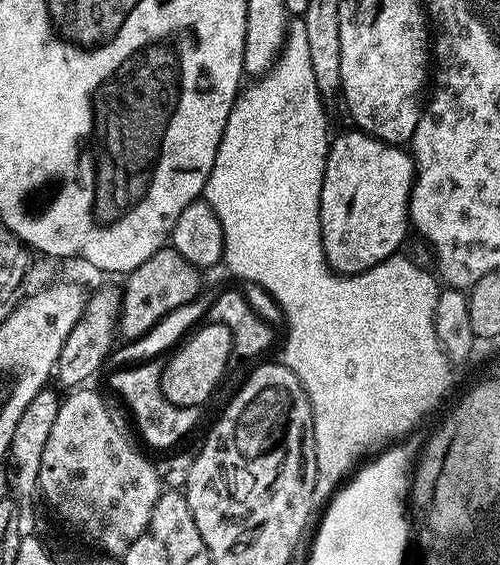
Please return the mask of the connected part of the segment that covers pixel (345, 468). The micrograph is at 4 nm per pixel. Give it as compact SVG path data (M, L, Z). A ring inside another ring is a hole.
M294 19L287 24L286 27L286 41L282 44L282 53L278 56L278 61L275 65L271 67L269 71L263 76L251 80L249 82L251 85L247 84L245 88L239 92L236 100L234 100L234 106L232 111L228 115L228 123L224 127L224 135L220 139L220 147L216 151L216 163L212 163L212 171L208 175L208 183L204 190L204 199L212 207L212 211L216 211L216 219L220 219L220 227L224 231L224 251L222 252L222 261L224 265L230 268L230 273L234 277L239 277L239 282L245 283L251 281L252 283L259 284L264 291L271 294L274 297L275 303L279 305L282 309L282 316L284 318L284 330L286 329L286 357L284 357L285 365L291 369L296 375L296 379L300 379L300 383L304 387L304 391L308 395L310 400L310 406L312 407L312 419L314 420L314 450L316 451L316 483L314 484L314 490L312 491L312 503L315 507L322 507L331 500L332 497L338 492L340 486L358 469L359 466L363 464L371 455L377 455L387 448L391 443L397 442L399 439L406 437L407 434L411 432L415 427L414 424L421 419L425 413L430 413L438 404L442 401L442 396L446 393L446 388L450 385L450 369L452 369L451 362L446 360L444 351L438 346L438 340L436 339L436 331L434 330L434 308L436 307L436 299L440 292L439 282L436 280L435 274L430 273L426 269L421 269L414 261L409 261L408 258L402 257L403 255L395 255L389 257L387 261L381 261L376 267L372 267L368 271L363 273L351 273L349 275L343 275L340 273L335 273L331 270L330 264L326 261L326 256L324 255L324 247L322 246L322 228L320 227L320 191L322 190L322 184L324 183L324 167L326 166L326 156L330 150L330 142L332 140L332 133L326 130L326 109L327 106L322 100L320 91L316 87L316 78L312 72L312 62L309 55L308 48L308 38L306 34L306 28L304 23L300 19Z

